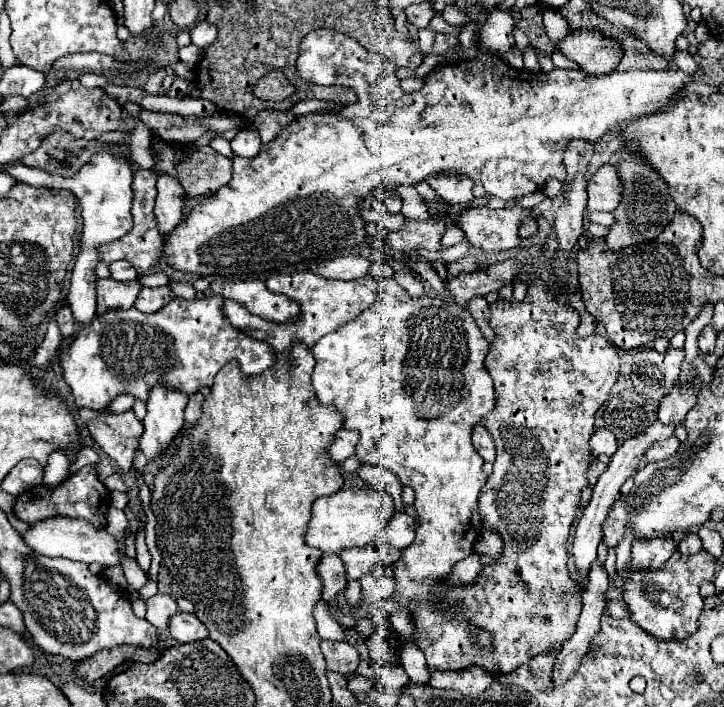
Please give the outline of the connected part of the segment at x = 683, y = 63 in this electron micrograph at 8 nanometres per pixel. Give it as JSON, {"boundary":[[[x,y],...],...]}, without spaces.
{"boundary":[[[676,50],[676,52],[672,54],[672,62],[674,62],[674,66],[678,66],[680,70],[684,70],[684,72],[688,72],[688,74],[692,74],[692,76],[700,72],[696,60],[694,60],[688,52],[684,52],[684,50]]]}

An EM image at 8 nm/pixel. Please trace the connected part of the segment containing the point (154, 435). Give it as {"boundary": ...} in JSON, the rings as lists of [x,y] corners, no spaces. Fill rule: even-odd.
{"boundary":[[[154,386],[154,390],[150,390],[148,414],[142,420],[144,434],[140,438],[140,450],[148,460],[156,460],[182,430],[186,402],[186,394],[166,390],[166,386]]]}

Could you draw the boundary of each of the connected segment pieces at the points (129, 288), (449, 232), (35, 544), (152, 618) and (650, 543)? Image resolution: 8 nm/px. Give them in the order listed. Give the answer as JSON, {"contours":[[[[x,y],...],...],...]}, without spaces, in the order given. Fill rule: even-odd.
{"contours":[[[[112,278],[98,280],[98,314],[116,308],[130,308],[140,292],[140,284],[134,282],[112,282]]],[[[448,226],[444,236],[442,236],[444,246],[454,246],[454,244],[458,244],[462,240],[464,240],[464,234],[462,234],[462,230],[458,226]]],[[[66,516],[46,518],[42,522],[32,524],[22,534],[22,540],[26,542],[26,546],[32,548],[32,552],[48,556],[48,558],[68,558],[68,560],[80,560],[86,564],[98,562],[102,566],[118,566],[120,564],[118,542],[114,540],[114,536],[110,536],[104,528],[98,530],[98,528],[90,526],[90,522],[78,520],[78,518],[66,518]],[[92,534],[98,534],[98,536],[92,540]]],[[[158,592],[156,596],[146,600],[146,620],[160,632],[168,630],[168,620],[174,612],[178,612],[178,604],[172,596]]],[[[636,538],[632,542],[634,568],[660,568],[676,550],[674,538]]]]}

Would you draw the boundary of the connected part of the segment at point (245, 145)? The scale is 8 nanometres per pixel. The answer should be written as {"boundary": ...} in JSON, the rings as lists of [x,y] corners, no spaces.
{"boundary":[[[246,128],[242,132],[238,132],[238,136],[230,142],[232,146],[232,152],[236,156],[244,156],[244,158],[254,158],[258,152],[260,152],[260,134],[252,128]]]}

